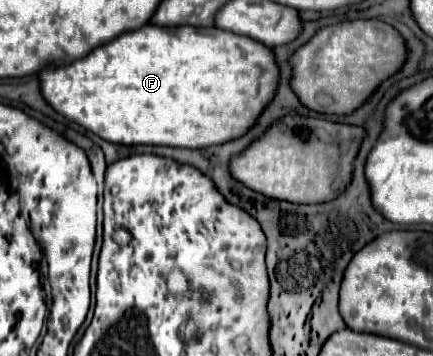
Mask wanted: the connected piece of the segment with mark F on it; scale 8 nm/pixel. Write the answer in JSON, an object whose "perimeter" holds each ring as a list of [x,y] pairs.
{"perimeter":[[[145,24],[137,30],[131,30],[131,32],[125,32],[121,34],[119,38],[103,44],[103,46],[97,46],[93,52],[89,52],[87,56],[67,64],[67,66],[45,66],[43,72],[37,74],[39,76],[39,86],[41,86],[41,96],[43,100],[61,116],[65,116],[67,120],[71,122],[77,122],[79,126],[83,126],[85,130],[101,136],[103,140],[107,142],[113,142],[113,144],[125,144],[125,146],[131,146],[131,144],[151,144],[151,146],[179,146],[179,148],[207,148],[207,146],[213,146],[213,144],[223,144],[225,140],[233,140],[233,138],[239,138],[243,136],[257,120],[257,116],[261,114],[261,110],[265,108],[265,104],[273,98],[275,94],[275,88],[277,88],[277,76],[279,76],[279,70],[273,62],[273,52],[247,38],[247,36],[239,36],[239,34],[233,34],[233,32],[227,32],[227,30],[219,30],[219,28],[195,28],[195,26],[177,26],[177,28],[165,28],[165,26],[155,26],[155,24]]]}

